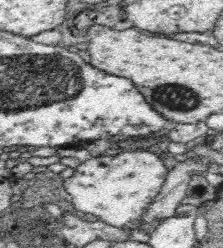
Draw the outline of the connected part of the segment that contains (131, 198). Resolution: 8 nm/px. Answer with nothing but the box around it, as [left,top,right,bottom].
[62,149,169,231]

